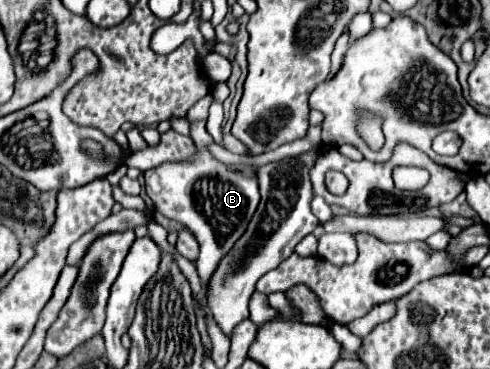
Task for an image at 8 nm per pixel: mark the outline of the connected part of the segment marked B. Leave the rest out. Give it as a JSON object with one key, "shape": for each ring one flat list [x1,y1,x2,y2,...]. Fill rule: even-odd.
{"shape":[[204,122,190,124,192,140,196,152,182,162,164,162,156,168,144,172,146,192,154,202,154,210,162,216,186,226,200,244,200,256,196,260,202,290,208,290,210,278,218,268,218,262,232,250,238,238,246,232,248,222,260,202,258,182,252,174,232,170,228,164,220,162,210,150,212,136,208,134]]}

